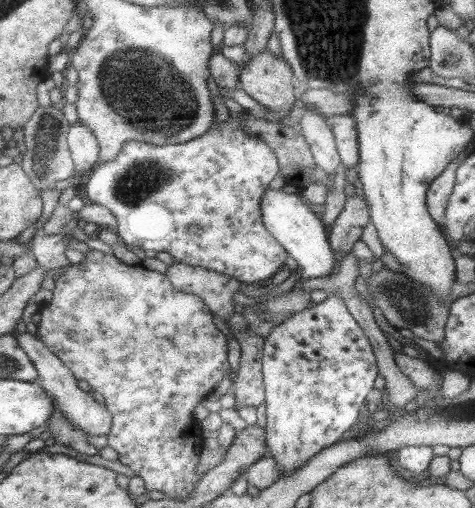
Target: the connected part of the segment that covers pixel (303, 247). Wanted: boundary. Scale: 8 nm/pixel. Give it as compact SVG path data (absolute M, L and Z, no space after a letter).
M269 189L263 197L263 216L267 228L300 265L301 278L331 278L337 269L337 254L331 242L331 227L303 201L301 193L293 195L281 189Z

